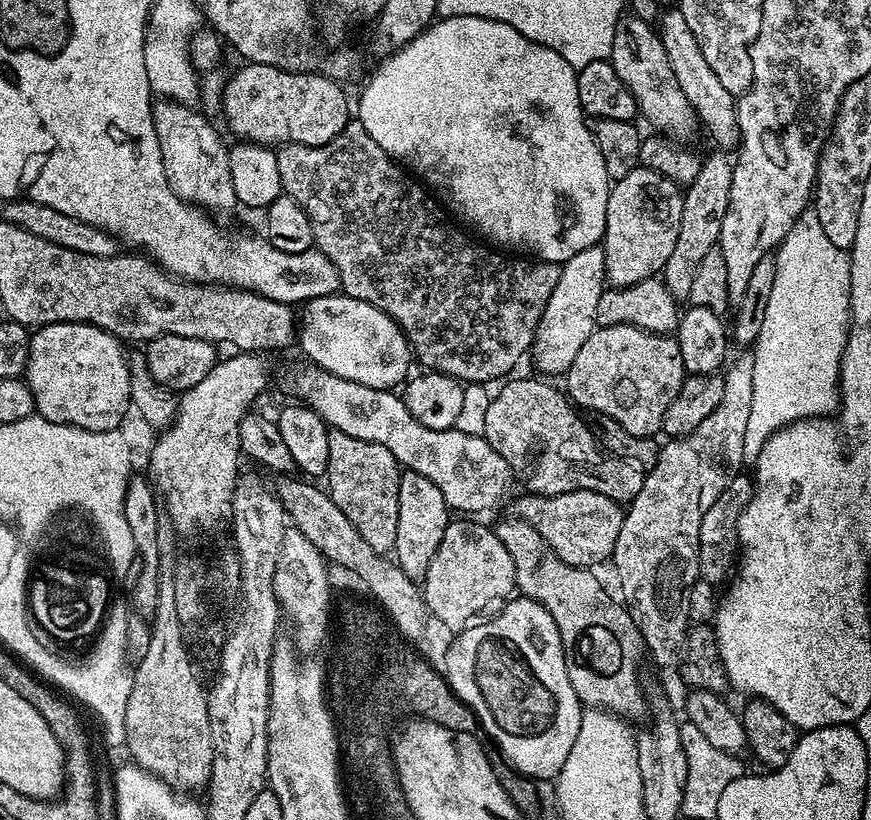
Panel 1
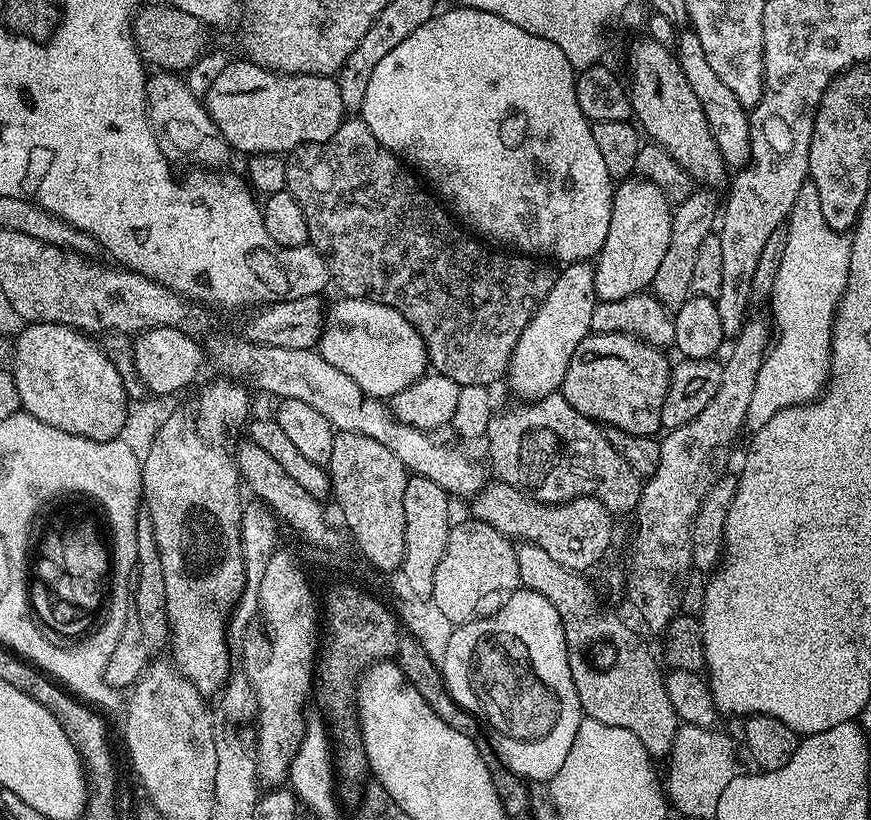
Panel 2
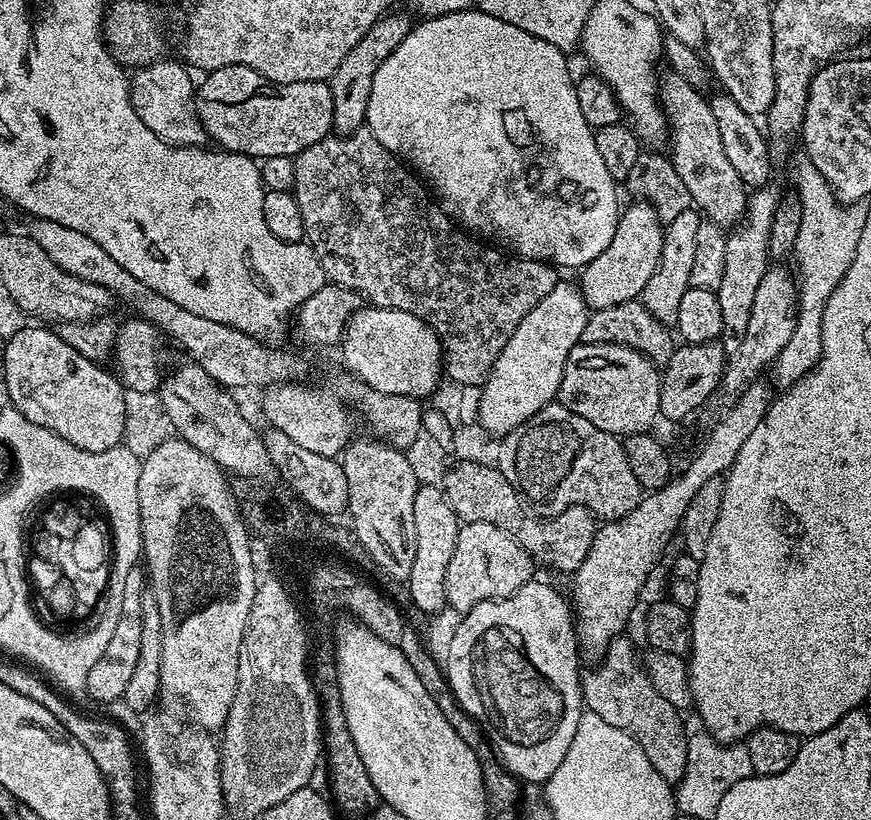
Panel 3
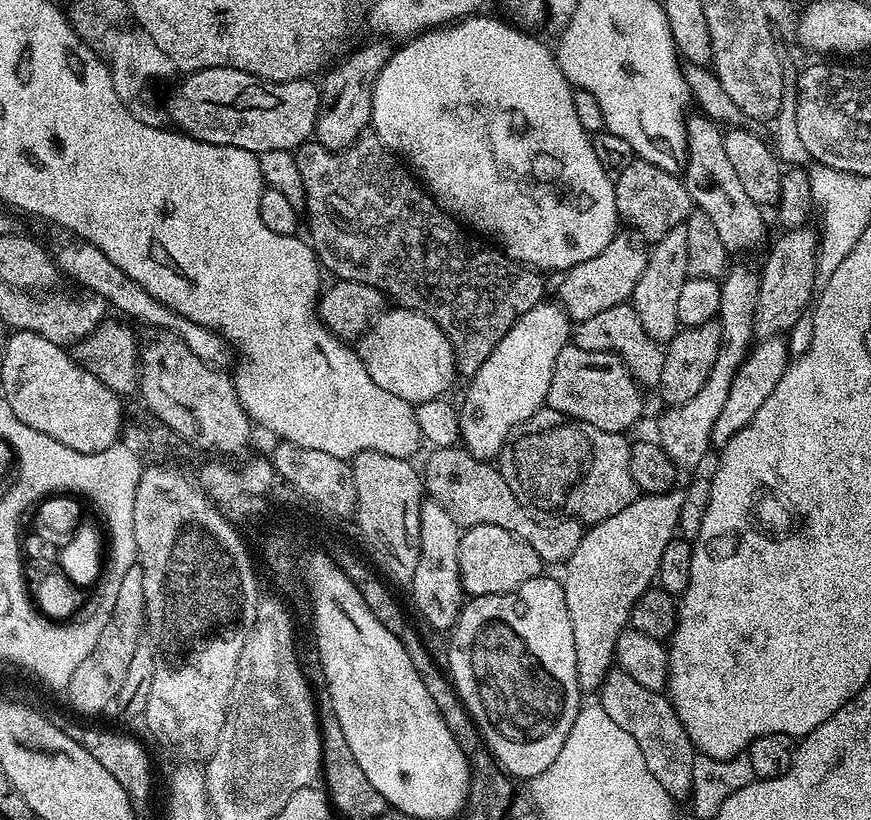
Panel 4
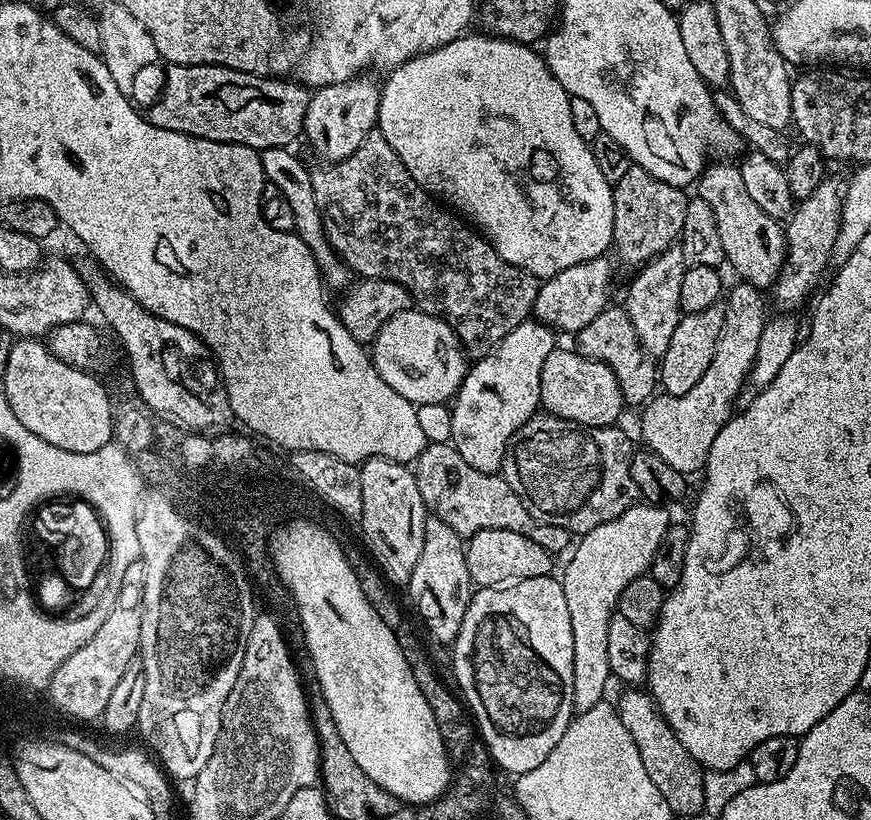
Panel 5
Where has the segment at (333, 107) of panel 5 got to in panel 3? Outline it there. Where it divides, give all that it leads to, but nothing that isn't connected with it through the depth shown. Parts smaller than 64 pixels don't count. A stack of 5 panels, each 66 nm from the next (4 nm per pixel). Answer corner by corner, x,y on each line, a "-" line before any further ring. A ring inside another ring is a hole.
389,11
381,16
378,22
374,22
374,26
370,26
370,30
362,34
362,42
358,42
358,46
354,46
354,50
350,50
346,58
342,58
342,66
334,70
330,87
334,102
332,127
337,133
357,132
367,121
370,86
374,82
374,74
378,66
382,66
382,62
386,62
386,58
390,58
390,54
398,50
398,42
402,42
402,38
410,34
414,23
413,17
410,18
406,13
396,11

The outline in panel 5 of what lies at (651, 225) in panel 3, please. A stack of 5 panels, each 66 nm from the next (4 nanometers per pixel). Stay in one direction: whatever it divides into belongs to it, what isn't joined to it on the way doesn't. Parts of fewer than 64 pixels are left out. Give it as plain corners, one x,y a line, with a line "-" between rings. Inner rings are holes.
608,258
591,260
578,266
570,266
570,270
562,270
558,274
547,277
540,284
536,301
532,307
535,319
548,325
557,333
575,334
582,330
604,308
609,307
608,291
612,288
612,264

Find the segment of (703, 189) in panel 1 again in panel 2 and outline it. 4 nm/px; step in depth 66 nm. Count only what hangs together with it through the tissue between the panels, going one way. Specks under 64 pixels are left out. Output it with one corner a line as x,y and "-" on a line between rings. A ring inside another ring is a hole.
694,190
690,198
675,205
670,246
666,246
666,254
662,257
662,263
658,265
658,274
654,274
650,285
651,295
660,300
664,308
669,310
681,308
688,301
689,296
693,295
692,279
698,248
702,246
702,242
706,242
708,236
713,235
718,224
716,195
717,193
712,190

